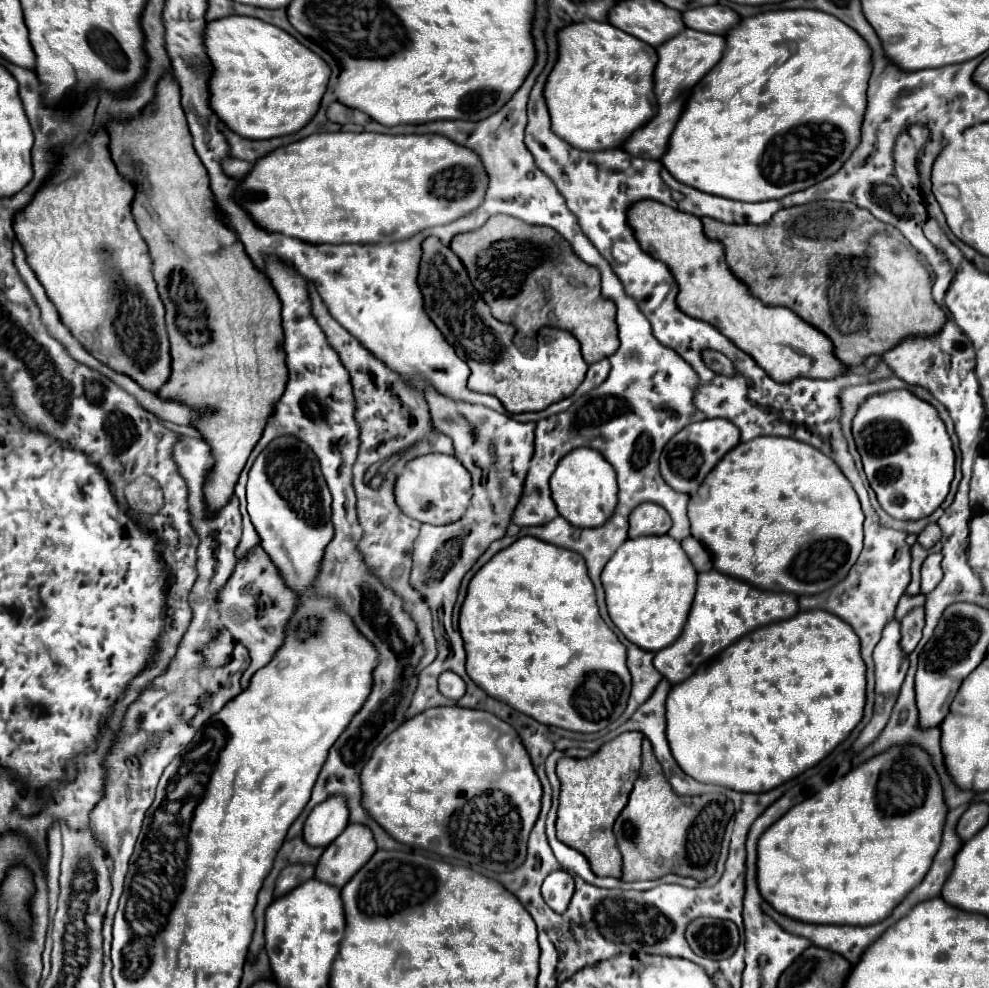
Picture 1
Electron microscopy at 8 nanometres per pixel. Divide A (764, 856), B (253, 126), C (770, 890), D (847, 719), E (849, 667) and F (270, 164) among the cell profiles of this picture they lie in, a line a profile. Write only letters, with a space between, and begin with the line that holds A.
A C
B
D E
F

